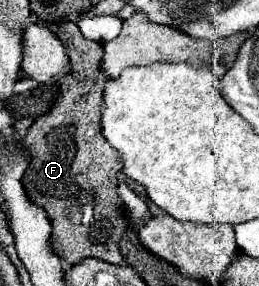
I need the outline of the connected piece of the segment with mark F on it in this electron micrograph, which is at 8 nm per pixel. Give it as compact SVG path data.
M69 19L51 23L49 29L63 41L71 67L79 75L57 79L59 97L51 109L37 117L29 127L19 149L29 153L29 167L23 175L27 197L45 209L51 217L51 243L57 255L73 265L87 257L97 257L113 265L123 263L119 239L127 229L123 201L117 193L117 173L121 159L101 135L103 85L107 77L101 73L101 43L89 41Z

